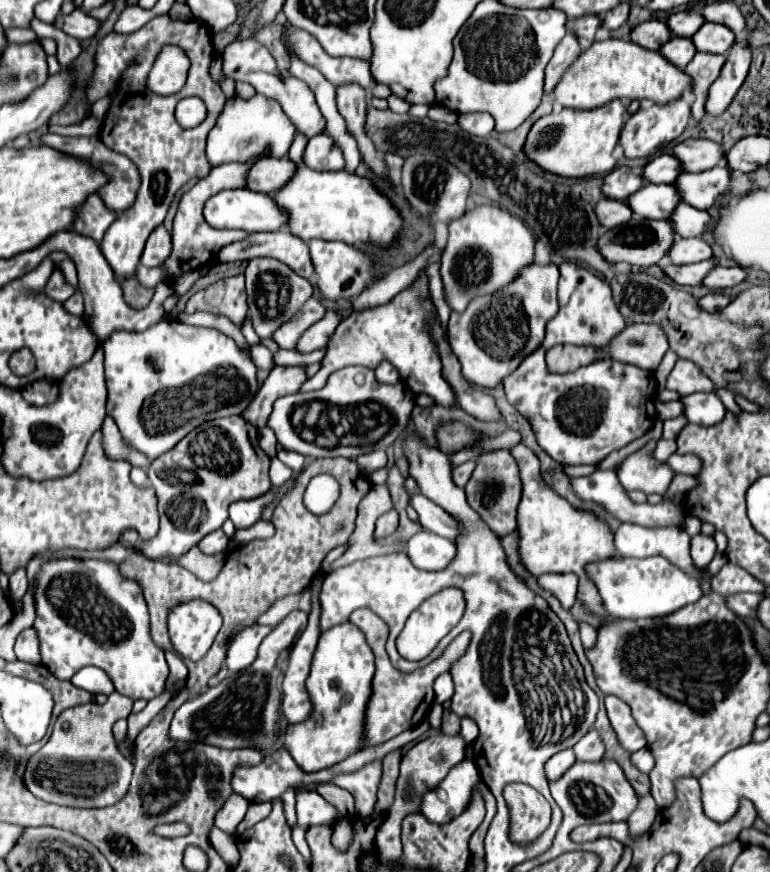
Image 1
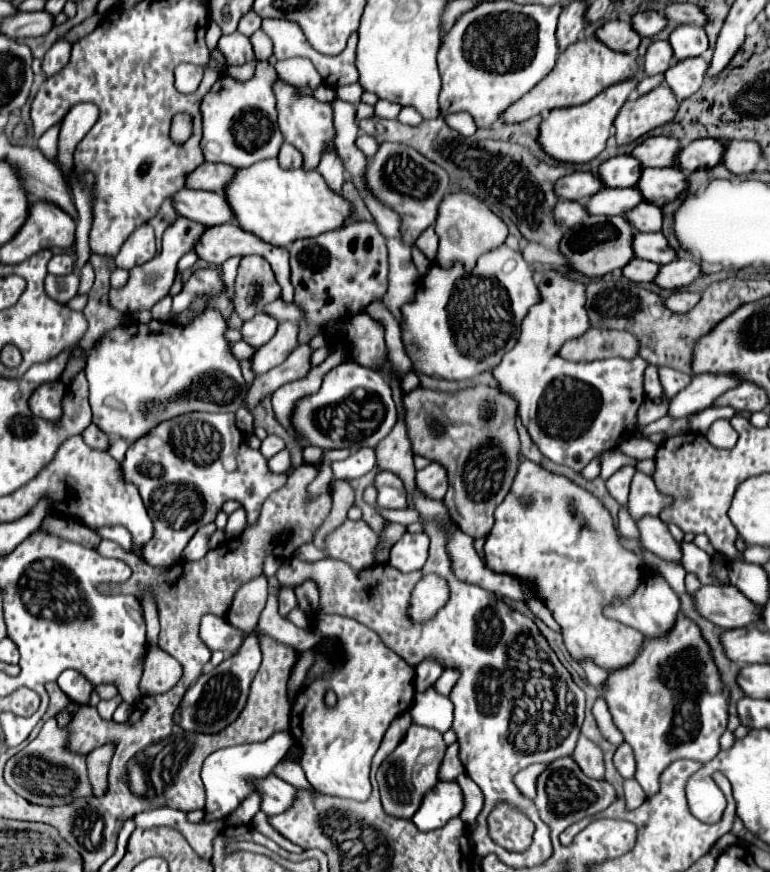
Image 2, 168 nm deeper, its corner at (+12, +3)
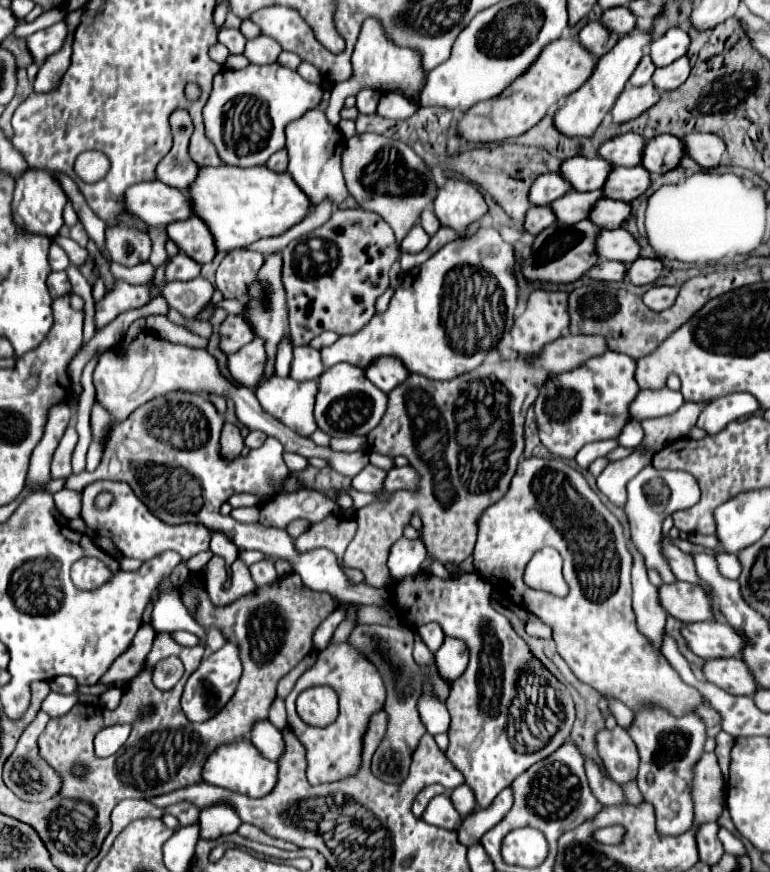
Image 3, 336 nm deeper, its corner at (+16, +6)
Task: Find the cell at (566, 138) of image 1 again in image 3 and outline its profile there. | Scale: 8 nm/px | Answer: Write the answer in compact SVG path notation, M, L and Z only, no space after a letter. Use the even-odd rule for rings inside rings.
M636 28L636 32L622 36L620 44L616 44L616 48L612 48L612 52L608 52L606 56L602 56L598 60L596 72L594 72L594 76L590 76L588 84L584 84L584 88L572 92L572 96L566 98L564 106L556 110L556 114L554 114L556 130L568 138L584 138L584 136L592 138L594 132L598 130L600 122L604 120L604 116L610 112L610 108L616 104L618 96L622 94L626 82L630 80L640 58L644 56L644 46L650 44L650 40L652 40L650 32L642 30L642 28Z

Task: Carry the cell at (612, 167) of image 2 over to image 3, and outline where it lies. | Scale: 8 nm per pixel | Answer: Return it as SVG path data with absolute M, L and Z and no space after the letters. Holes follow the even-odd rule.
M602 156L594 158L572 158L562 162L562 176L570 180L572 188L578 192L590 192L604 188L604 182L608 180L612 172L612 164L604 160Z

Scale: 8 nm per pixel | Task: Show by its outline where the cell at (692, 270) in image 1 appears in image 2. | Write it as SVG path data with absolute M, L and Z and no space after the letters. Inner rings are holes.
M632 259L630 263L626 263L622 271L622 275L634 283L646 283L646 281L652 281L658 273L658 265L652 263L652 261L644 261L644 259Z

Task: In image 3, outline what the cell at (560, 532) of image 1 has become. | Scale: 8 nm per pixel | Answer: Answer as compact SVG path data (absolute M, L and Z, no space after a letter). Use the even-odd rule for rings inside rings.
M560 458L520 460L506 496L500 502L492 504L478 520L474 568L480 576L484 576L484 580L488 580L498 592L508 596L514 604L536 614L538 618L542 618L542 622L552 626L558 654L566 660L570 670L582 682L590 684L600 694L614 696L632 710L636 710L642 704L658 704L662 708L668 708L674 716L680 716L688 710L696 710L702 702L702 694L680 680L678 672L668 664L668 660L664 660L660 652L656 652L652 642L646 636L642 636L642 632L636 626L630 586L632 554L628 550L628 542L624 538L620 522L600 502L600 498L584 480L584 476L574 468L566 466L564 462L560 462ZM546 546L556 548L564 558L564 580L570 592L562 598L534 590L526 586L522 580L524 566L528 564L532 554Z

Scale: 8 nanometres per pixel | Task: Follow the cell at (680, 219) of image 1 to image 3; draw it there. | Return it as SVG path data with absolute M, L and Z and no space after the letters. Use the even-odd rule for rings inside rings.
M604 198L596 208L592 208L590 220L596 220L602 230L616 230L632 216L632 206L622 200Z

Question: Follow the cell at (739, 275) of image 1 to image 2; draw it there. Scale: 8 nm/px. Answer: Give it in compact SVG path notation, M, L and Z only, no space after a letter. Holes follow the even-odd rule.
M676 259L672 263L660 265L660 271L656 275L656 285L662 289L680 289L688 283L692 283L696 277L700 275L700 267L698 263L690 261L690 259Z

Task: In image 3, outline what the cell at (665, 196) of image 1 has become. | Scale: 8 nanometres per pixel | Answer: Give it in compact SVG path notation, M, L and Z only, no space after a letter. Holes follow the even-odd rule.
M572 190L572 192L568 192L568 196L562 196L560 200L554 200L552 210L556 212L558 222L576 224L576 222L588 218L594 204L602 198L604 198L602 190L594 190L594 192L576 192L576 190Z

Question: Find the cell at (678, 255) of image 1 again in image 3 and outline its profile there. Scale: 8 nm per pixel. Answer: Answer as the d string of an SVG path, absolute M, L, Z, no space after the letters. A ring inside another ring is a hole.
M616 228L616 230L600 232L600 240L596 242L596 250L600 252L600 258L632 264L634 260L640 258L642 246L628 230Z

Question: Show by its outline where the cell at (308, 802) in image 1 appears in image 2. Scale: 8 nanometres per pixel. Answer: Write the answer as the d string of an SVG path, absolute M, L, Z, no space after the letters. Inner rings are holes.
M274 773L264 779L256 779L254 791L260 793L262 797L260 809L266 815L278 815L286 811L292 805L294 795L296 795L296 789L290 783L284 783L282 779L278 779Z

